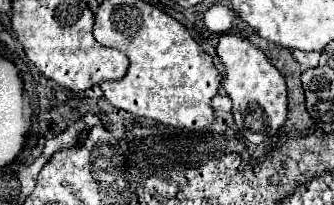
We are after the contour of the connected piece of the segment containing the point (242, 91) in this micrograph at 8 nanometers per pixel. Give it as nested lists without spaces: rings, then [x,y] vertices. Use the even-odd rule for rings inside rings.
[[[234,34],[220,36],[216,52],[224,66],[222,88],[232,100],[232,114],[236,126],[240,128],[240,134],[252,144],[268,142],[270,136],[274,136],[284,124],[288,114],[284,76],[276,70],[276,66],[272,66],[262,50]]]

